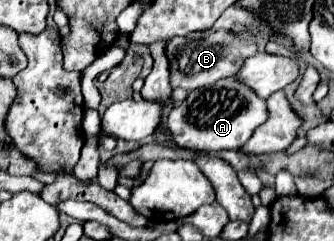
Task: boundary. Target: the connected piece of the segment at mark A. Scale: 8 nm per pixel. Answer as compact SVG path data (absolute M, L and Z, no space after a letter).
M227 77L195 89L189 97L169 113L167 129L171 131L175 143L185 149L197 151L225 151L225 149L241 149L253 131L265 121L267 109L265 101L255 93L245 89L239 81Z

